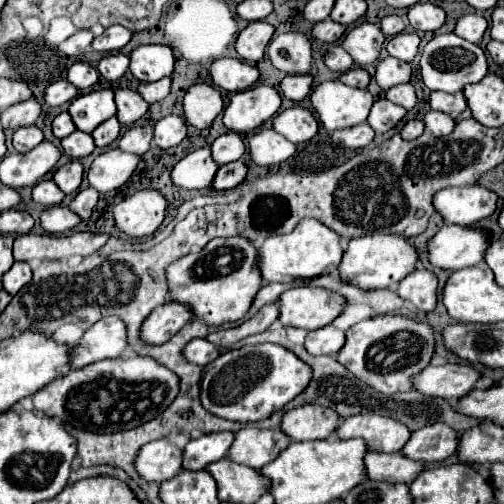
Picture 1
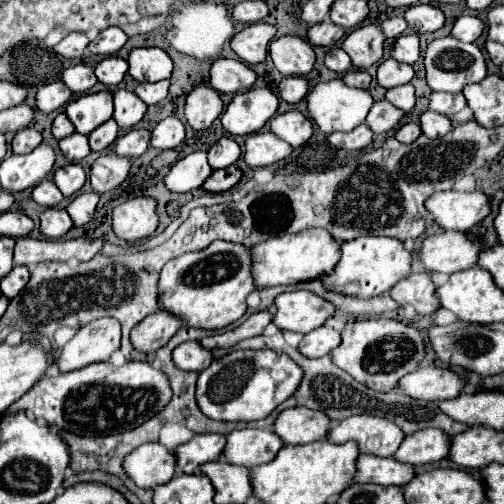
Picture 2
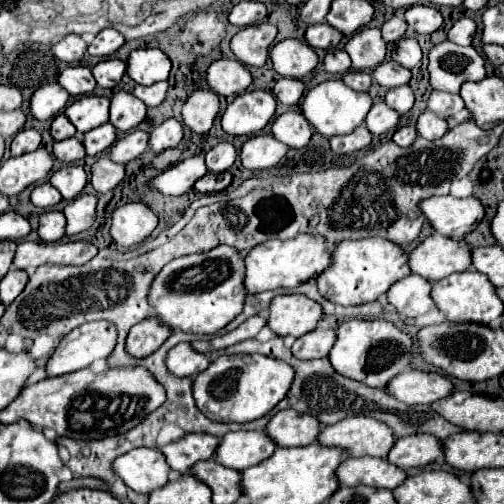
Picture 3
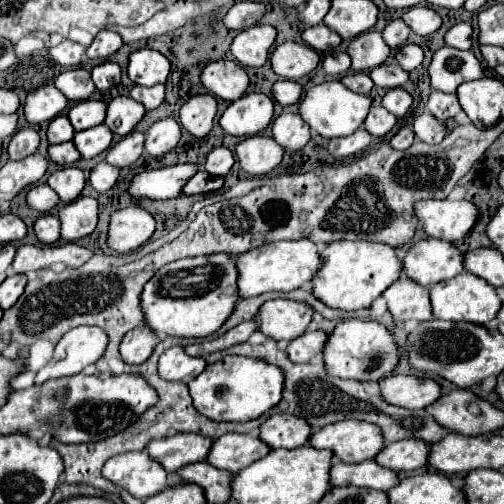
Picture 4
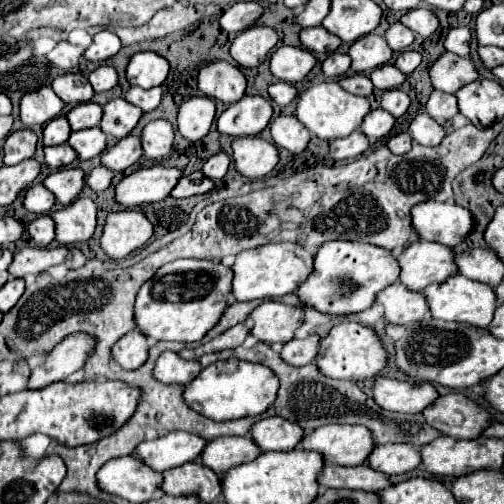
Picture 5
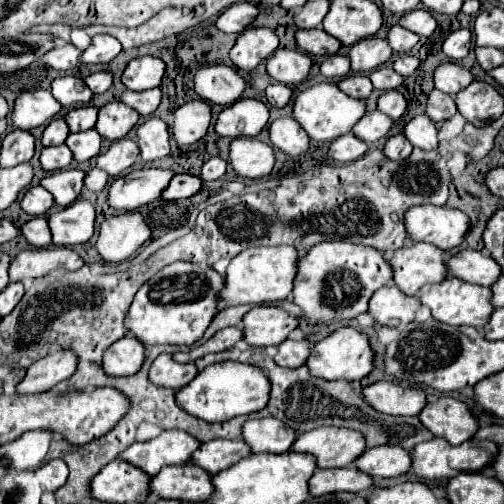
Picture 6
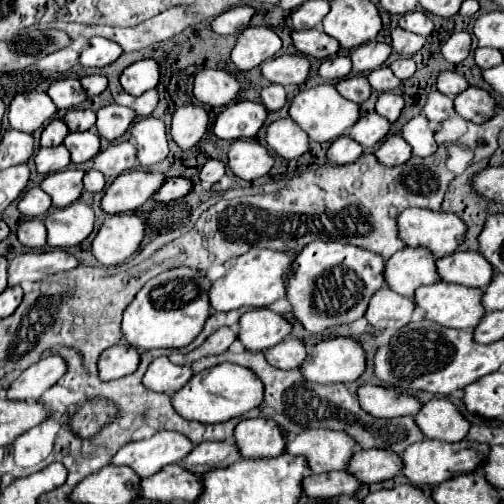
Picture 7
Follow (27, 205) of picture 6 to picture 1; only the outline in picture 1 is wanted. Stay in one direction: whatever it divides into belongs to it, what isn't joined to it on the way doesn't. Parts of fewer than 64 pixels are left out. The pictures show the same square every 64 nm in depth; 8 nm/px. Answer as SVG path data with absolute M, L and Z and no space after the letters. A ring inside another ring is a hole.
M40 180L32 188L32 200L42 206L58 206L64 200L64 192L54 184L54 180Z

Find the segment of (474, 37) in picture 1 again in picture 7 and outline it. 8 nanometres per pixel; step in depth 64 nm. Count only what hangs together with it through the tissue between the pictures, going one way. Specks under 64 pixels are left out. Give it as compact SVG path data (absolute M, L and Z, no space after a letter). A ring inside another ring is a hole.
M454 32L450 40L442 46L442 54L450 64L460 64L470 54L472 38L468 32Z

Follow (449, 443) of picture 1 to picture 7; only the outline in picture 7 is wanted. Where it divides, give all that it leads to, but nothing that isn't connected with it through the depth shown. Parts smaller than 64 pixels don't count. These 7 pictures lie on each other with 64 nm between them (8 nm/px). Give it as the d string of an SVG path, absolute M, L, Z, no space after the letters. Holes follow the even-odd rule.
M358 450L352 454L346 472L356 476L362 484L374 484L394 478L400 468L400 456L392 456L384 450Z

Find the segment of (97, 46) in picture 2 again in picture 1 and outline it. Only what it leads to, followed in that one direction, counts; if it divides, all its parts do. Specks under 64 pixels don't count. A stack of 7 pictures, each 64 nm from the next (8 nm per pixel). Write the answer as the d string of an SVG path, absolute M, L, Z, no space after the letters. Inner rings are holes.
M110 26L98 38L94 38L92 48L96 52L116 52L122 46L126 46L130 38L132 38L132 32L126 30L124 26Z

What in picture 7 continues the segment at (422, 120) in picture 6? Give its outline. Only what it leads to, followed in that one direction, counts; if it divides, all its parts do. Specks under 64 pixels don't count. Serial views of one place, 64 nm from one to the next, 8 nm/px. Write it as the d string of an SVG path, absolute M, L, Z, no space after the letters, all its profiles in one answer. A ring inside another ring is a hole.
M414 116L402 128L402 138L412 146L412 154L420 158L428 158L436 152L438 144L434 140L434 132L428 126L426 116Z

